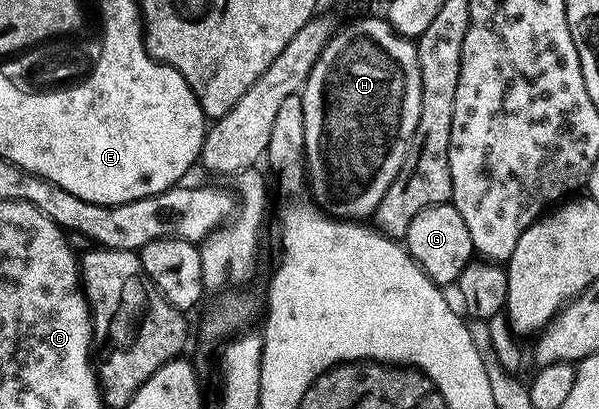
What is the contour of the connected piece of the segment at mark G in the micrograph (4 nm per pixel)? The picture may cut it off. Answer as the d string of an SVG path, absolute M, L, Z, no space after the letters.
M452 204L424 208L424 212L420 212L420 216L416 216L408 227L404 245L414 257L414 263L440 288L453 287L460 272L464 272L476 254L472 236L468 236L468 227L464 224L464 216L460 216Z

